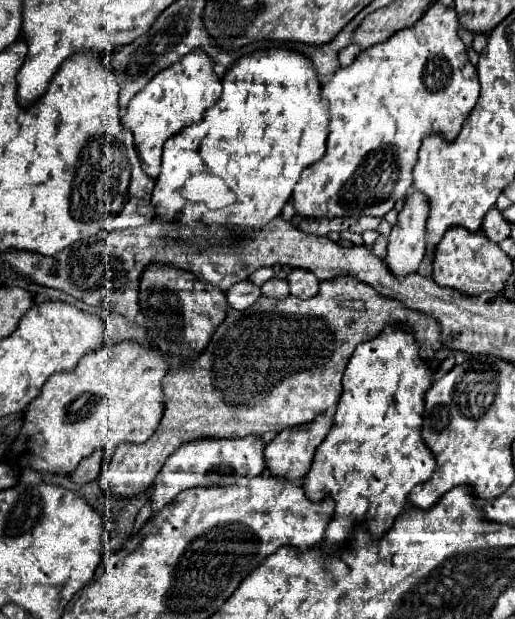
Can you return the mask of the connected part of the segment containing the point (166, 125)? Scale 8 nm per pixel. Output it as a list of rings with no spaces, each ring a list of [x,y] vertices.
[[[194,51],[192,55],[186,55],[186,59],[180,59],[176,67],[160,71],[160,75],[156,75],[152,83],[148,83],[144,91],[140,91],[140,95],[130,101],[120,121],[122,127],[134,135],[134,147],[148,177],[156,179],[160,175],[160,157],[166,139],[180,133],[188,125],[200,123],[206,109],[210,109],[220,99],[220,95],[222,83],[214,73],[212,61],[202,51]]]

